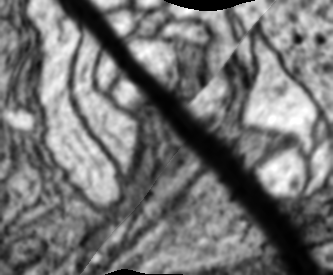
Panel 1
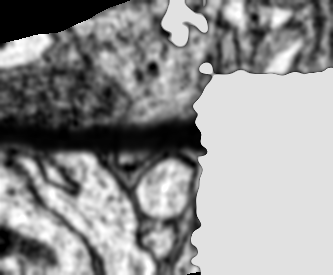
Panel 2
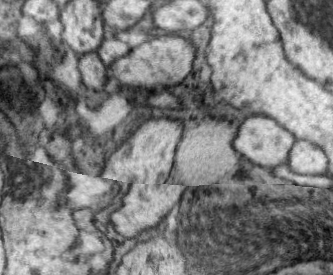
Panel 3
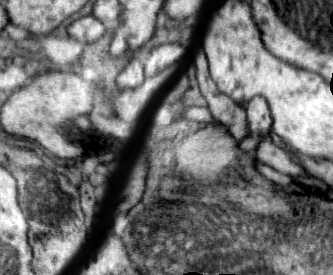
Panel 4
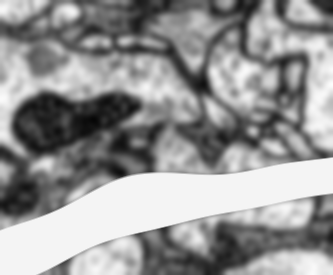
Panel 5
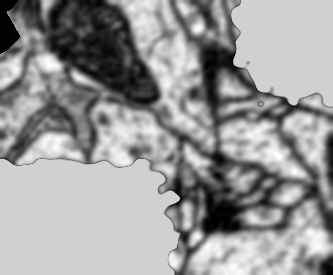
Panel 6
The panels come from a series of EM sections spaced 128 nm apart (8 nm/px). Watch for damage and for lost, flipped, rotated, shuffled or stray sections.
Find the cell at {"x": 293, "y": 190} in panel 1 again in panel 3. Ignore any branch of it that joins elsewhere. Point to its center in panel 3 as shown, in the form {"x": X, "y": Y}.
{"x": 261, "y": 140}

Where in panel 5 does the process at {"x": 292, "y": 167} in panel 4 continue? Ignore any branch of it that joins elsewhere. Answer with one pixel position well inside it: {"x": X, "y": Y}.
{"x": 272, "y": 82}

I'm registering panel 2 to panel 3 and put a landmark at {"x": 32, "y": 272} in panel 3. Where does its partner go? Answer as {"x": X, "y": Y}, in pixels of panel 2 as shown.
{"x": 283, "y": 5}

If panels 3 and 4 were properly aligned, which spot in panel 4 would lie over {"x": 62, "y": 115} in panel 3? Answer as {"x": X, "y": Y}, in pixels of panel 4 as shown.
{"x": 103, "y": 144}

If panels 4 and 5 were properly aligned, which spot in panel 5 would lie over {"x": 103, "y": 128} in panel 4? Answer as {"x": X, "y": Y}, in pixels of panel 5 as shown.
{"x": 67, "y": 101}

